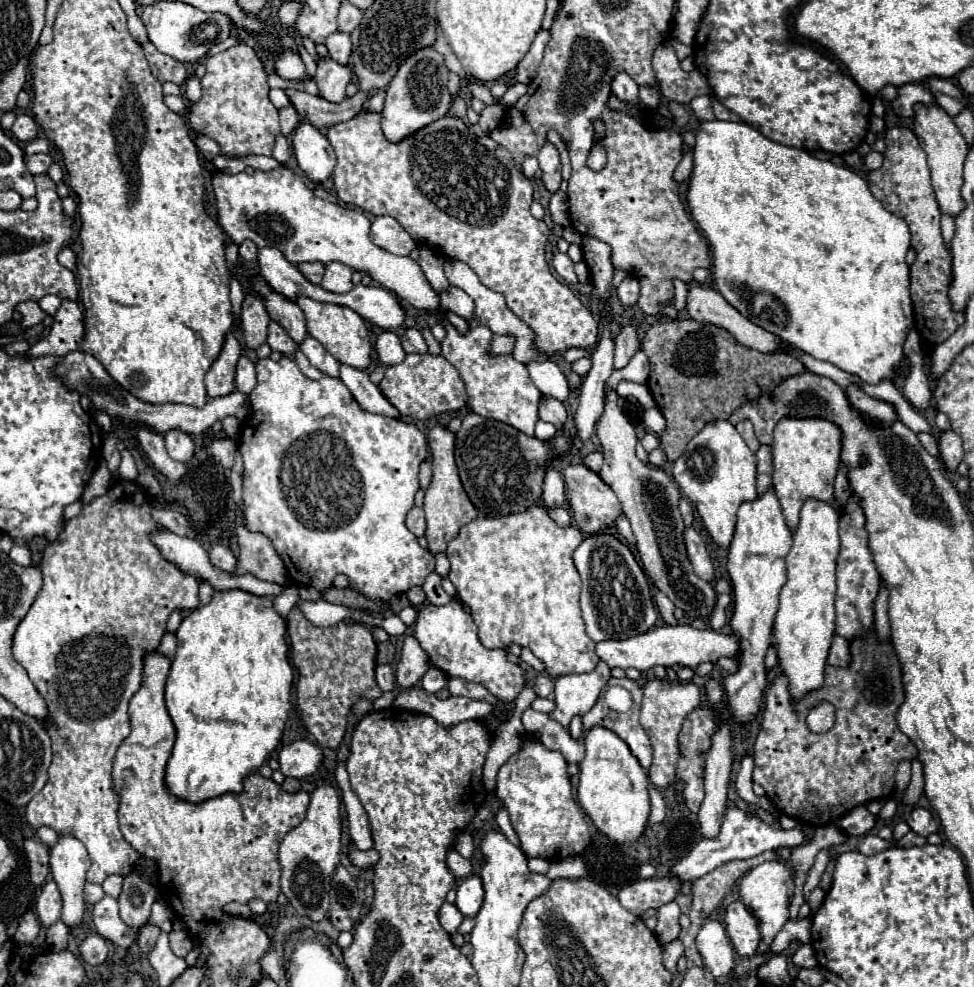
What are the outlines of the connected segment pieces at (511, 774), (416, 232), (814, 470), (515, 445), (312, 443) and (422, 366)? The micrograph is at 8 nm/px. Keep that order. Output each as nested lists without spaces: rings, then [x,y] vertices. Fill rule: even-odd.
[[[525,739],[523,749],[509,757],[497,775],[497,795],[505,803],[511,823],[521,839],[521,849],[529,857],[543,857],[551,863],[581,853],[589,841],[589,825],[583,809],[571,795],[567,763],[561,753],[553,753],[543,743]]]
[[[365,113],[353,117],[351,121],[337,123],[327,129],[327,139],[337,155],[333,171],[337,197],[343,203],[361,207],[367,213],[397,219],[417,243],[423,241],[427,245],[435,245],[441,253],[445,253],[445,257],[467,263],[479,275],[481,283],[501,293],[507,307],[533,329],[539,353],[555,355],[565,353],[571,347],[585,349],[597,343],[599,329],[591,311],[549,271],[545,245],[551,231],[543,221],[529,213],[533,187],[505,147],[497,145],[491,137],[477,137],[461,119],[451,115],[437,119],[433,125],[419,129],[417,135],[407,137],[397,145],[385,141],[379,113]]]
[[[783,417],[773,433],[773,487],[791,529],[797,527],[801,505],[809,497],[833,501],[833,481],[841,463],[841,429],[821,417]]]
[[[475,413],[463,417],[463,425],[457,433],[455,459],[461,475],[461,483],[471,503],[491,517],[503,517],[509,513],[523,513],[529,507],[541,503],[543,479],[549,461],[555,461],[571,447],[569,437],[563,433],[553,435],[547,441],[529,437],[511,425],[483,419]]]
[[[283,355],[279,361],[273,361],[273,359],[259,359],[257,361],[257,387],[253,389],[249,399],[251,399],[251,413],[243,421],[241,435],[239,435],[239,453],[245,463],[243,503],[245,503],[247,529],[265,533],[273,541],[275,551],[279,553],[283,563],[287,565],[287,571],[297,577],[303,577],[297,581],[307,579],[307,583],[319,591],[325,591],[327,587],[331,587],[335,575],[339,575],[339,573],[345,573],[349,577],[353,589],[357,589],[359,593],[363,593],[369,599],[381,599],[381,601],[389,601],[393,595],[405,593],[407,589],[411,589],[415,585],[423,585],[425,577],[429,573],[433,573],[433,569],[435,569],[435,557],[427,549],[423,549],[417,543],[417,537],[405,527],[405,515],[413,507],[413,497],[419,489],[419,479],[417,479],[419,465],[427,457],[425,435],[413,423],[403,423],[401,419],[365,413],[357,405],[357,401],[353,401],[353,397],[349,397],[349,389],[345,389],[345,385],[341,385],[339,379],[321,377],[319,381],[313,381],[313,379],[305,377],[299,371],[297,363],[291,361],[287,355]]]
[[[431,353],[407,355],[401,363],[391,365],[385,371],[385,377],[379,383],[379,389],[391,401],[391,405],[399,409],[401,415],[409,415],[415,421],[429,419],[439,413],[457,411],[467,405],[465,385],[457,369],[443,355],[431,355]]]

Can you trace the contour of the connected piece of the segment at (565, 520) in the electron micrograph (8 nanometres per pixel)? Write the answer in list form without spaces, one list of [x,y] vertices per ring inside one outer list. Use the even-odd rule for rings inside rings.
[[[549,509],[549,517],[559,525],[559,527],[569,527],[571,525],[571,515],[567,509]]]

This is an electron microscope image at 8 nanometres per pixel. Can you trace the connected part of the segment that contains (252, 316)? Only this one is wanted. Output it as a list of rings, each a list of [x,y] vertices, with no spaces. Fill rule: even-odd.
[[[247,293],[241,305],[241,325],[243,325],[243,337],[247,347],[257,349],[259,345],[265,343],[269,321],[271,319],[263,299],[255,293]]]

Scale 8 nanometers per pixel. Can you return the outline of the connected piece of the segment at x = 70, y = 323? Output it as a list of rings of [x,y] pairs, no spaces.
[[[63,301],[59,311],[55,313],[55,323],[49,335],[29,347],[25,353],[27,359],[37,359],[45,355],[65,357],[71,351],[79,349],[79,343],[85,335],[83,313],[75,301]]]

